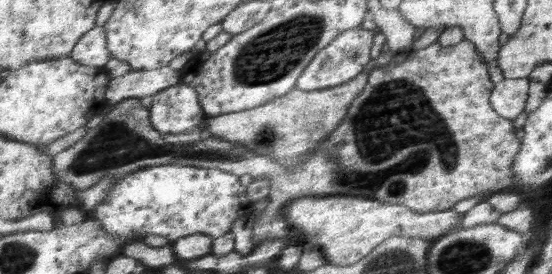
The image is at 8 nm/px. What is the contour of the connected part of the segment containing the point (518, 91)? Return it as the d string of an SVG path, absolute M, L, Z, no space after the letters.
M505 78L493 87L489 100L501 117L515 120L524 110L528 93L528 78Z

